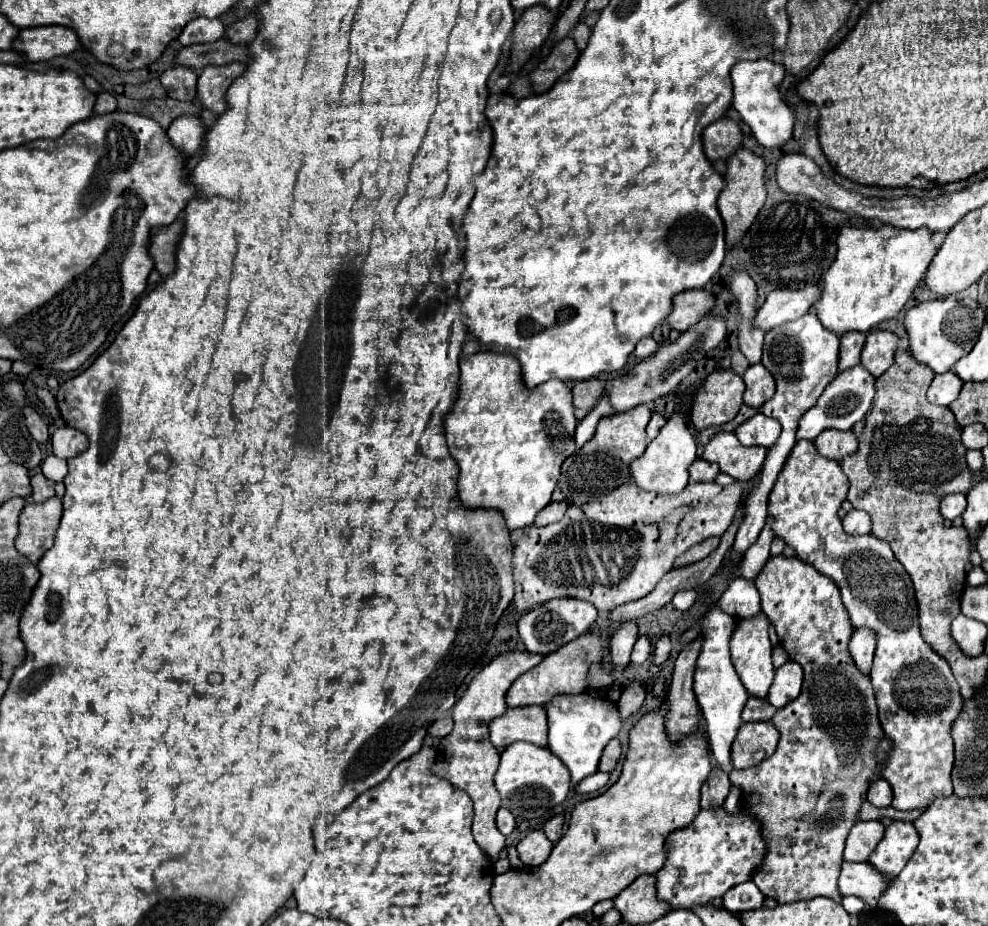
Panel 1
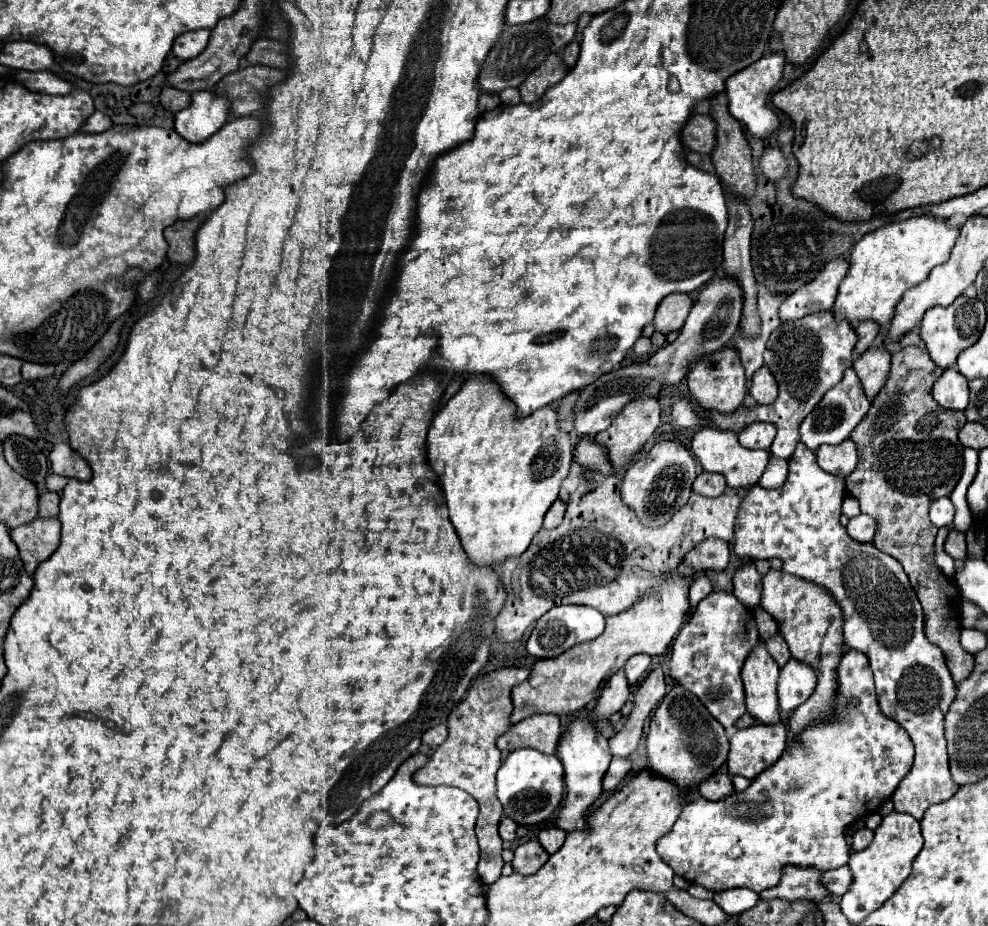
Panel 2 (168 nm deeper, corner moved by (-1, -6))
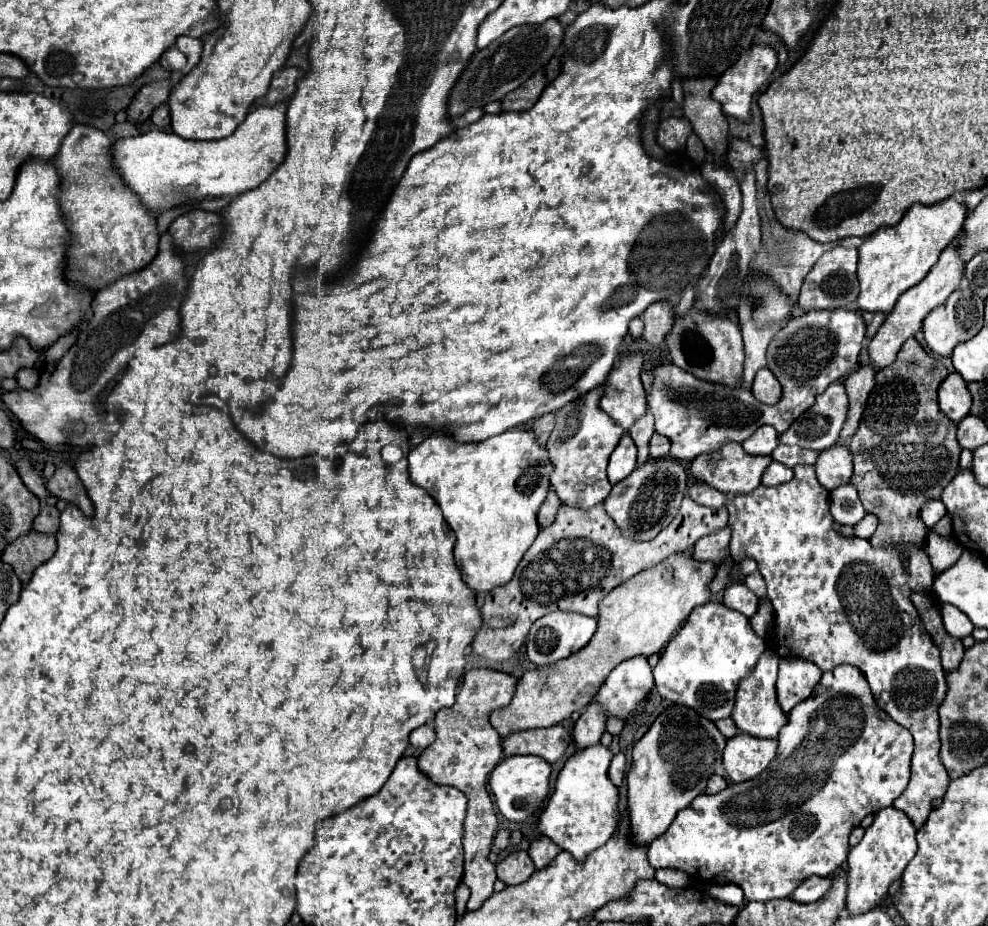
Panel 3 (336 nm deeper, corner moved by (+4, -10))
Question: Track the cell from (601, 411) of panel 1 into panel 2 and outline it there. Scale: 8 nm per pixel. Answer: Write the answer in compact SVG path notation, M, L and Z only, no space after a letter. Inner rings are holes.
M586 436L574 446L574 460L582 466L590 466L594 470L600 470L604 476L608 476L608 472L612 472L606 448L604 446L600 448L592 440L586 440Z

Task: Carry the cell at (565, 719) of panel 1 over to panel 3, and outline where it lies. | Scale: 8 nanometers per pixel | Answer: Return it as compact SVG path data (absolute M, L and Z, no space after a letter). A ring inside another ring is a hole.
M601 744L579 750L567 758L557 776L555 790L537 822L539 834L547 836L561 850L569 852L577 862L583 862L593 850L601 848L613 836L619 822L619 790L607 774L611 758L613 754L609 748Z

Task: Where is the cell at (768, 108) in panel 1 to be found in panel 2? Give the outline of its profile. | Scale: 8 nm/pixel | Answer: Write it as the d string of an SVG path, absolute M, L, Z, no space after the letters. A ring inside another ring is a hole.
M770 54L760 58L758 62L754 62L752 66L732 74L726 80L726 96L728 96L728 110L730 114L742 122L748 132L754 138L766 140L770 138L778 128L780 128L780 118L774 114L774 110L768 106L768 96L772 94L772 90L776 88L776 84L782 78L782 70L784 70L784 56L782 54Z

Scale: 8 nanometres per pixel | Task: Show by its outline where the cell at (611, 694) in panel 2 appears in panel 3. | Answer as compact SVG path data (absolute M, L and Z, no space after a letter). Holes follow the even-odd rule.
M591 702L585 712L581 714L581 718L575 722L573 726L573 742L575 742L575 750L583 750L587 746L595 746L599 744L601 736L605 732L605 716L601 714L599 704Z

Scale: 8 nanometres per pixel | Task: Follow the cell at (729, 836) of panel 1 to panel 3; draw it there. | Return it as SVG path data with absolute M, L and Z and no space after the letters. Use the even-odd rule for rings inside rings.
M837 666L831 672L825 672L821 676L821 680L817 682L817 686L813 690L813 696L809 696L809 700L803 700L801 704L797 704L789 712L789 722L785 724L785 728L781 728L777 742L779 742L777 760L773 760L769 764L769 768L765 772L761 772L757 778L753 778L749 782L741 782L741 784L729 784L725 790L721 790L717 794L701 794L701 796L697 796L697 800L693 800L693 804L689 804L689 808L683 808L677 814L677 820L673 820L673 828L669 828L669 832L665 832L665 836L661 836L661 840L653 840L653 844L649 844L647 856L649 856L651 866L653 868L683 870L691 878L707 882L707 884L729 884L729 882L733 882L733 884L743 888L747 902L751 902L751 900L767 902L767 900L775 900L775 898L787 898L801 884L801 880L805 880L807 876L813 876L813 874L831 876L847 860L851 830L855 826L859 826L867 814L875 814L881 808L891 806L895 802L895 798L899 798L909 784L913 736L903 726L893 722L875 704L865 676L861 676L861 672L857 672L857 668L853 668L853 666Z

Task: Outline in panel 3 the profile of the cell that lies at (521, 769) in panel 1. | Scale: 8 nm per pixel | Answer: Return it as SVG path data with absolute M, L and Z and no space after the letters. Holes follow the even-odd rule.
M539 756L503 758L495 766L495 770L491 772L491 778L489 778L489 786L491 786L491 792L495 794L499 812L505 818L515 820L515 822L523 822L529 816L533 816L549 794L549 776L551 776L551 764Z

